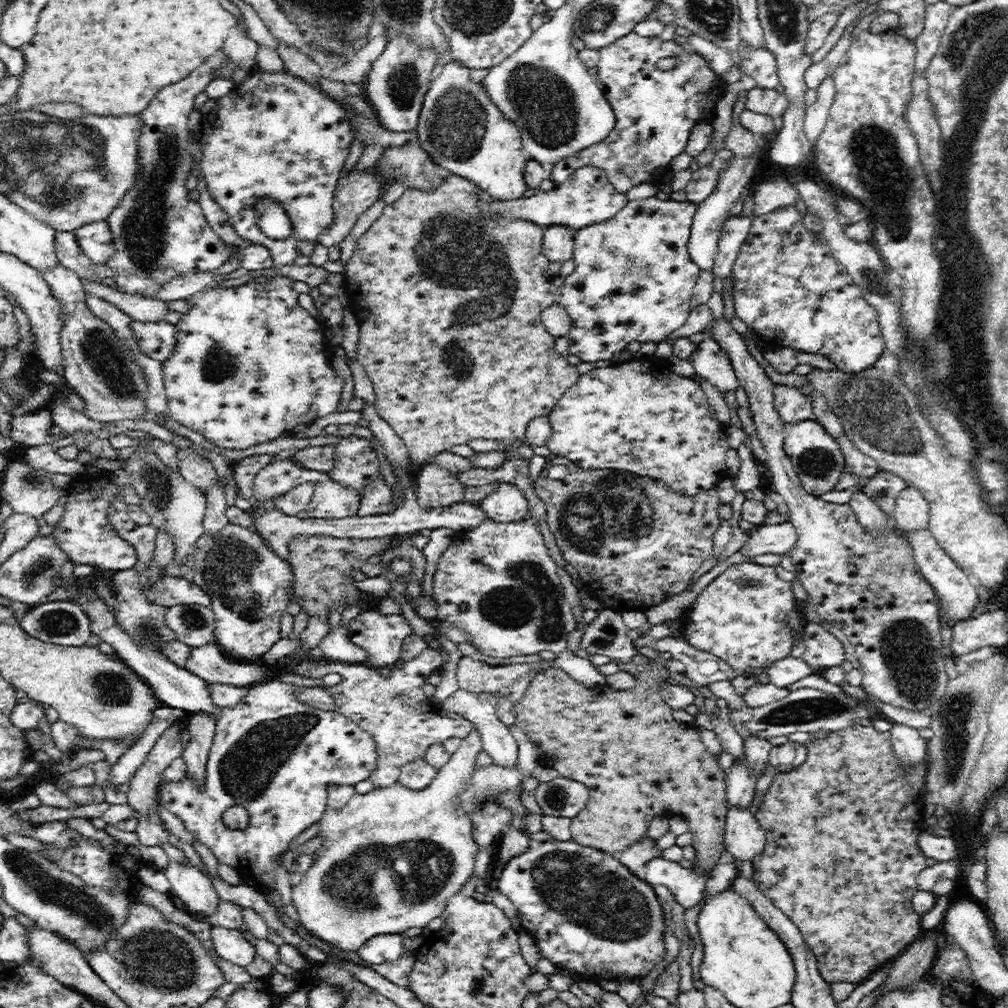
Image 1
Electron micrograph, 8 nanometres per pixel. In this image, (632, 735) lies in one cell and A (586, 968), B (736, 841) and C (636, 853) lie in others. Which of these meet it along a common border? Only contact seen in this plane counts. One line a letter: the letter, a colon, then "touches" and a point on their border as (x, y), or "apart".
A: touches (593, 847)
B: touches (724, 830)
C: touches (631, 841)

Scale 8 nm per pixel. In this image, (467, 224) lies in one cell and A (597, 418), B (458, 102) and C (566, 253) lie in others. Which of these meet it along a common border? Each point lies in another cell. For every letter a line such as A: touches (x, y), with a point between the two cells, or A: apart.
A: touches (563, 397)
B: touches (463, 177)
C: touches (543, 246)

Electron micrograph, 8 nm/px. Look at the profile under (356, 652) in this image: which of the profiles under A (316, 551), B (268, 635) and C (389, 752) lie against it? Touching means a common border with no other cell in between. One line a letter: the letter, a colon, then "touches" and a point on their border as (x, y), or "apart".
A: touches (350, 606)
B: apart
C: touches (344, 661)

